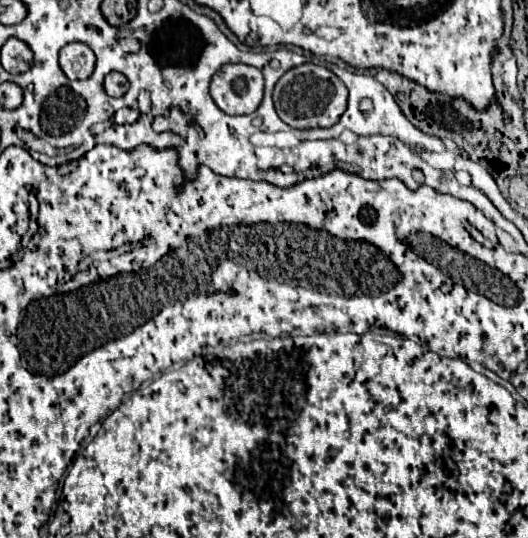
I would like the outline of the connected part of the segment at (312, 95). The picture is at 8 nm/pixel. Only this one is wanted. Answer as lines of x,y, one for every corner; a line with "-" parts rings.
302,64
288,70
274,86
274,106
278,116
292,128
328,128
346,110
348,90
344,82
324,66

